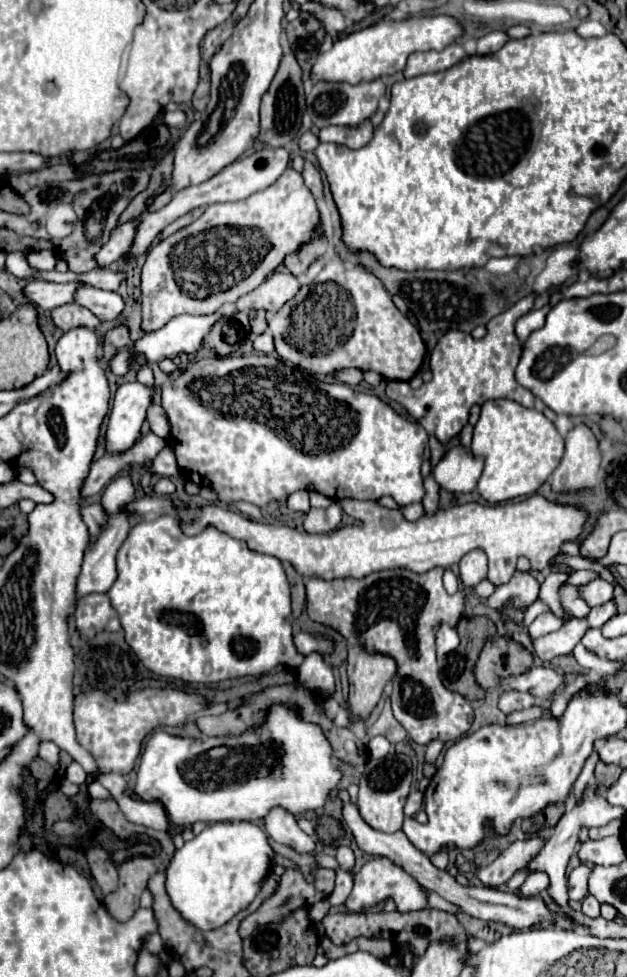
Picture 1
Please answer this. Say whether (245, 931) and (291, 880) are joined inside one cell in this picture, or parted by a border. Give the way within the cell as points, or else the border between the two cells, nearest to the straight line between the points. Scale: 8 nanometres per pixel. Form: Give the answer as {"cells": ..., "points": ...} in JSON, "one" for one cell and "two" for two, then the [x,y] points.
{"cells":"one","points":[[251,921],[259,915]]}

